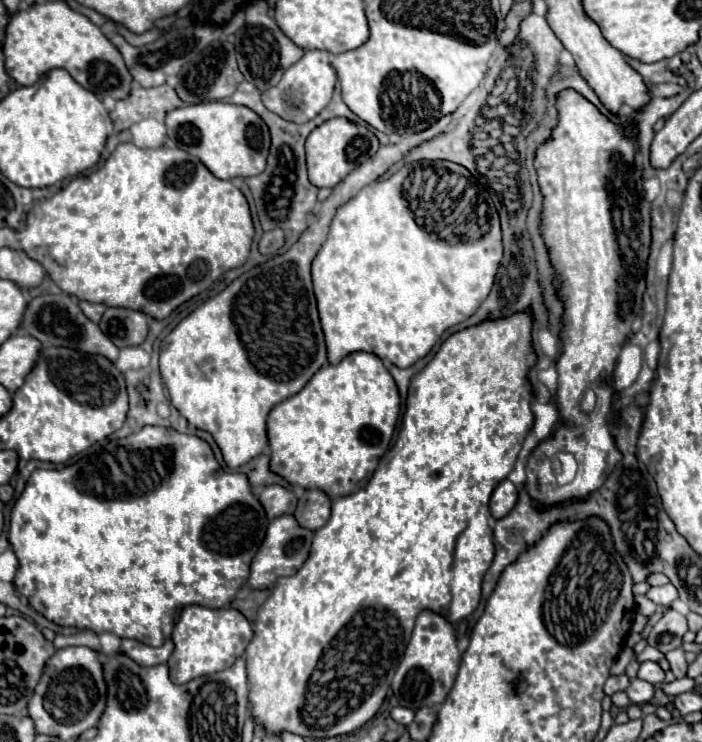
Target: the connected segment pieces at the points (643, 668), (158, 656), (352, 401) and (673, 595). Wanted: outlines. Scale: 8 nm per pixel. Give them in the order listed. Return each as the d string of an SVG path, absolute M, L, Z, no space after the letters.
M642 662L638 670L638 678L658 686L660 682L664 682L664 670L656 662Z
M122 640L122 644L120 644L120 652L126 654L128 658L132 658L140 666L164 664L168 660L168 656L172 654L172 650L174 650L174 644L170 640L166 640L158 648L152 648L148 644L138 642L138 640Z
M352 352L338 366L322 366L298 394L270 410L270 470L292 486L320 488L328 498L346 496L352 486L374 474L398 414L398 388L382 360L368 352Z
M666 584L666 586L652 586L648 592L646 592L646 598L650 598L652 602L660 604L660 606L670 606L676 598L678 598L678 592L672 584Z

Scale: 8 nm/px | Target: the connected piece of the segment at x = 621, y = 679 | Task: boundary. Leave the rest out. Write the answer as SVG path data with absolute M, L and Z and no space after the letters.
M626 674L610 676L610 678L606 680L606 684L604 684L604 692L606 692L608 696L612 696L612 694L618 692L618 690L626 690L626 688L628 688L628 682L630 682L630 678L628 678Z

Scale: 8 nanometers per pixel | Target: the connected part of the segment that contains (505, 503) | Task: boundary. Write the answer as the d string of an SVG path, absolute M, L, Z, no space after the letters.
M504 480L498 484L498 488L492 492L492 498L490 498L490 512L496 520L504 518L518 502L518 488L510 482L510 480Z

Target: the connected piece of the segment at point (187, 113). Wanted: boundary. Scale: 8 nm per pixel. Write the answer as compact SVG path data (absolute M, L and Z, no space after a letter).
M202 102L184 108L170 110L166 114L168 142L180 150L188 150L192 156L200 158L202 164L222 180L232 180L236 176L256 176L266 166L270 134L262 118L246 106L236 106L228 102Z

